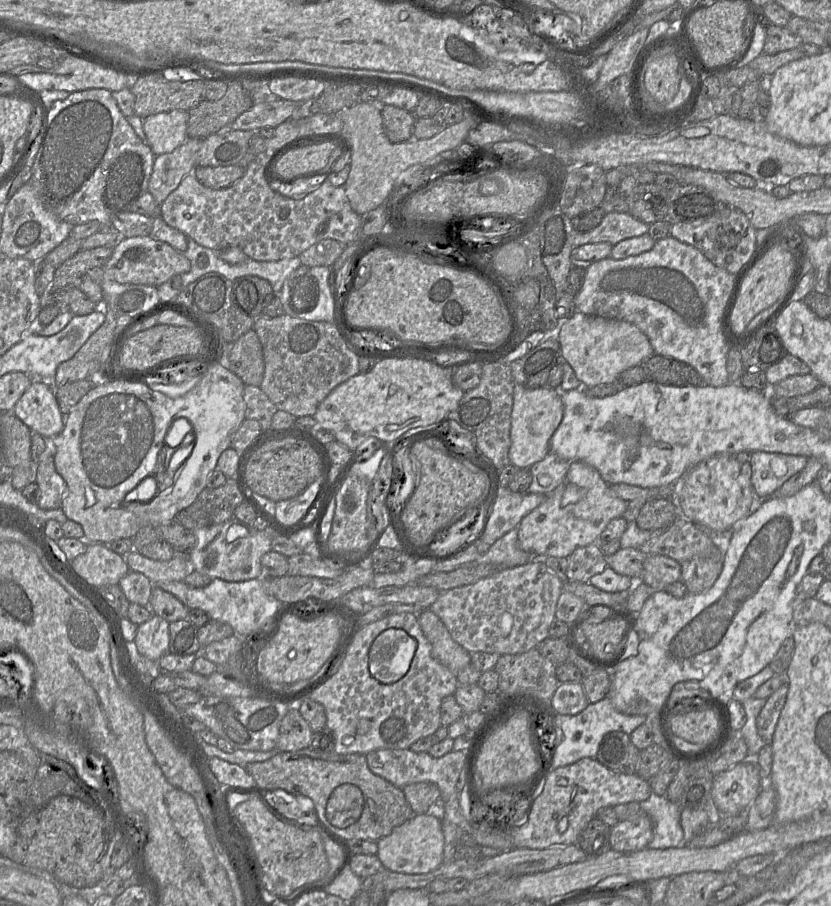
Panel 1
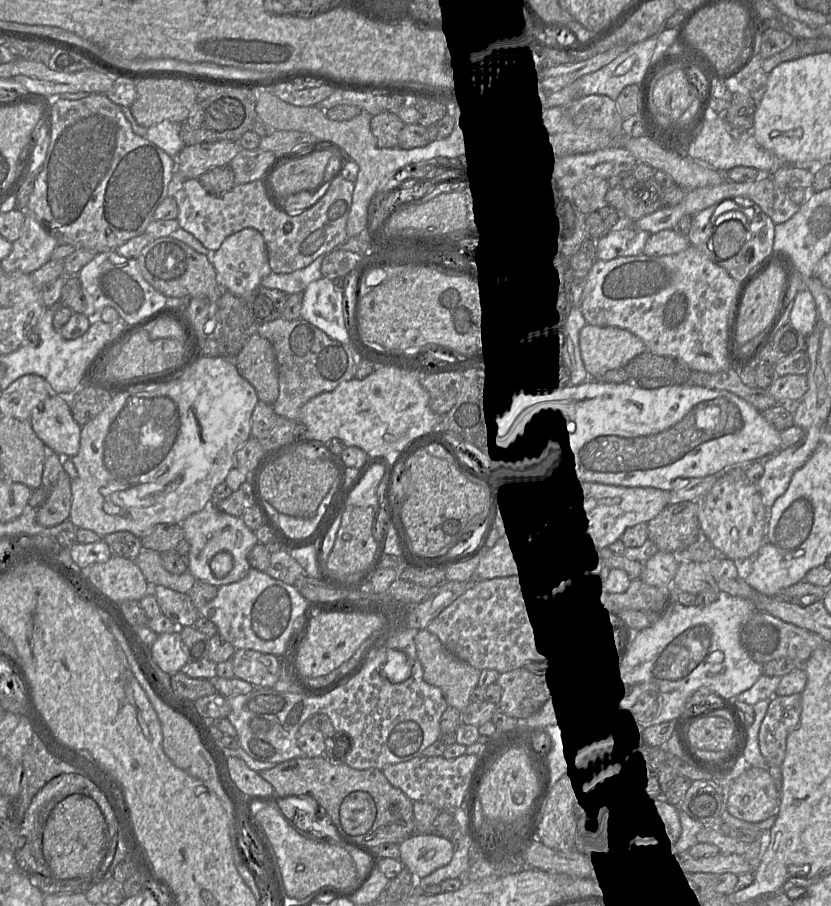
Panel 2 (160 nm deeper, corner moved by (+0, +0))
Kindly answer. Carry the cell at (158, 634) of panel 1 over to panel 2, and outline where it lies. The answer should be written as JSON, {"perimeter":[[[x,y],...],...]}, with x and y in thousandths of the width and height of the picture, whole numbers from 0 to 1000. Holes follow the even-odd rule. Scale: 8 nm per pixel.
{"perimeter":[[[215,698],[190,701],[179,716],[194,740],[205,745],[217,742],[218,737],[227,731]]]}

